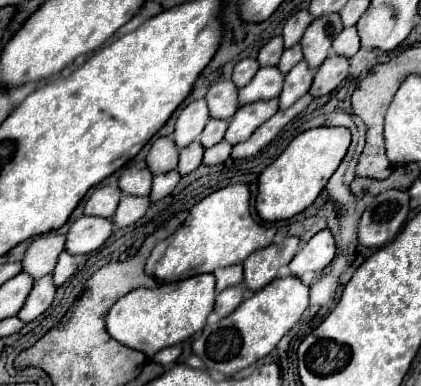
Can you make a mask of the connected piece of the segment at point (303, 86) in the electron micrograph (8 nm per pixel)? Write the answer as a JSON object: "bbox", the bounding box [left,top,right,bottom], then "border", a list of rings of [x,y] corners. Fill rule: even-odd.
{"bbox":[280,61,314,109],"border":[[[306,61],[294,65],[284,79],[284,89],[280,93],[280,109],[288,109],[302,95],[306,95],[312,85],[312,79],[314,79],[314,71],[306,65]]]}

